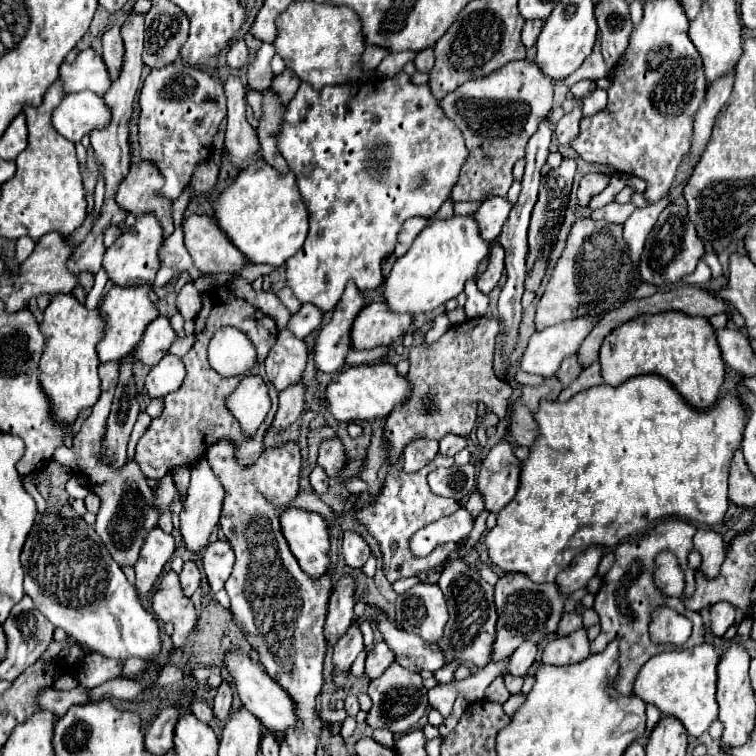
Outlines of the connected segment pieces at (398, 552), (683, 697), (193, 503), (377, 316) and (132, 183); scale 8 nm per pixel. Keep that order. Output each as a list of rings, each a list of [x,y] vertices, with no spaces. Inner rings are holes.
[[[438,454],[430,464],[426,464],[418,472],[404,472],[404,470],[390,472],[386,476],[374,504],[370,504],[358,512],[358,522],[368,530],[368,534],[372,534],[376,538],[376,542],[380,546],[380,552],[384,558],[384,576],[388,578],[388,582],[394,582],[398,578],[408,578],[420,570],[438,566],[456,548],[456,544],[452,544],[452,542],[438,544],[426,558],[414,558],[408,548],[408,540],[416,530],[424,528],[430,522],[436,522],[442,516],[450,515],[460,508],[460,504],[456,500],[436,496],[426,482],[426,476],[428,476],[428,472],[432,472],[432,468],[452,466],[452,464],[454,464],[452,456]]]
[[[698,644],[692,650],[660,652],[640,668],[634,680],[634,694],[646,704],[654,704],[662,716],[680,720],[686,726],[688,736],[698,738],[718,718],[716,666],[718,654],[710,644]]]
[[[200,460],[196,466],[192,466],[192,478],[190,478],[190,488],[188,488],[188,496],[184,500],[184,508],[180,512],[180,534],[184,540],[184,546],[190,552],[202,552],[210,542],[210,534],[214,530],[214,526],[220,520],[220,512],[222,512],[222,500],[224,500],[224,488],[220,484],[220,480],[214,476],[212,468],[208,466],[206,460]]]
[[[372,302],[358,312],[352,324],[352,348],[372,350],[378,346],[390,346],[410,328],[412,318],[408,314],[392,314],[384,302]]]
[[[144,160],[132,162],[128,174],[122,178],[116,190],[116,202],[128,214],[142,216],[142,214],[156,214],[162,226],[164,238],[174,232],[172,222],[172,200],[166,200],[158,194],[162,188],[164,178],[160,170]]]

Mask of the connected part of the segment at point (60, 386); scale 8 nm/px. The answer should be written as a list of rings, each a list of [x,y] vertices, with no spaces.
[[[56,294],[52,296],[50,306],[44,310],[40,330],[46,336],[46,346],[38,364],[38,380],[52,404],[54,420],[58,424],[74,426],[78,414],[86,408],[92,408],[100,396],[100,360],[96,354],[96,344],[102,336],[102,316],[98,310],[86,310],[86,306],[74,300],[72,294]]]

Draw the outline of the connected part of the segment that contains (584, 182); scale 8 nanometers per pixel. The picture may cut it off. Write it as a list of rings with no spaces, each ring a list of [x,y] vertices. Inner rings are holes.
[[[586,174],[586,176],[582,176],[580,186],[578,186],[578,204],[586,206],[592,196],[600,194],[608,186],[608,182],[610,182],[610,178],[606,174]]]

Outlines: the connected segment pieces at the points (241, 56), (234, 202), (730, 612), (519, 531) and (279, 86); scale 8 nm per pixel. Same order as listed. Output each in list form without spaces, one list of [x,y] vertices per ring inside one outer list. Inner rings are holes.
[[[234,40],[230,46],[228,46],[228,52],[226,52],[226,62],[230,68],[242,68],[246,66],[250,60],[250,52],[244,44],[244,40]]]
[[[264,160],[242,170],[236,180],[214,198],[212,210],[220,230],[244,258],[254,264],[280,268],[302,248],[308,234],[308,210],[300,198],[294,174],[288,172],[286,176],[280,176]]]
[[[718,602],[710,608],[710,630],[714,636],[724,636],[724,632],[734,624],[736,620],[736,610],[726,604],[726,602]]]
[[[646,374],[646,376],[636,376],[620,384],[618,388],[602,384],[594,388],[586,388],[570,398],[570,402],[560,402],[560,400],[544,400],[538,406],[538,412],[534,414],[534,420],[540,428],[538,440],[530,446],[528,458],[522,462],[520,470],[520,488],[510,504],[506,504],[500,514],[498,514],[498,524],[488,532],[486,536],[486,548],[488,548],[488,558],[494,566],[498,566],[504,572],[520,572],[526,574],[534,582],[554,582],[556,576],[570,566],[570,562],[576,558],[580,550],[584,550],[588,544],[600,544],[604,548],[616,546],[622,538],[646,528],[650,522],[666,516],[680,516],[686,520],[696,520],[700,524],[718,524],[722,522],[726,510],[728,510],[728,470],[730,470],[730,460],[740,448],[742,442],[742,430],[744,422],[742,418],[748,418],[748,412],[742,408],[742,402],[738,394],[734,392],[720,398],[708,412],[698,412],[690,408],[684,398],[670,388],[672,384],[666,382],[662,376]]]
[[[284,70],[284,74],[280,74],[280,76],[274,78],[274,84],[272,84],[270,90],[272,90],[272,92],[280,98],[280,102],[286,106],[286,104],[294,98],[298,86],[300,86],[298,76],[294,76],[290,70]]]

